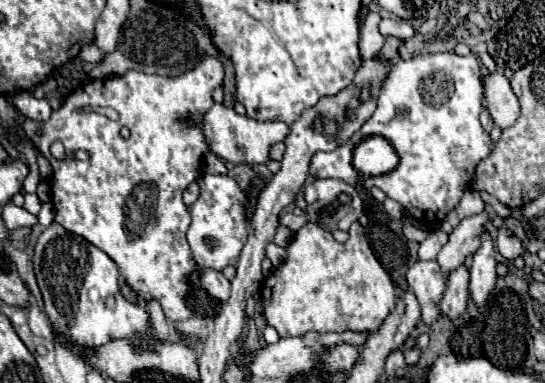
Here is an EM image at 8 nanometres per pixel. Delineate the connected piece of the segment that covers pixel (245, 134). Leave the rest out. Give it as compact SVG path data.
M214 104L206 112L206 116L202 120L202 128L204 128L210 150L216 156L220 156L222 160L232 162L232 164L240 164L240 162L264 164L264 162L268 162L270 145L266 137L286 137L290 131L289 126L282 121L258 122L248 116L240 116L232 108L226 108L222 104Z

